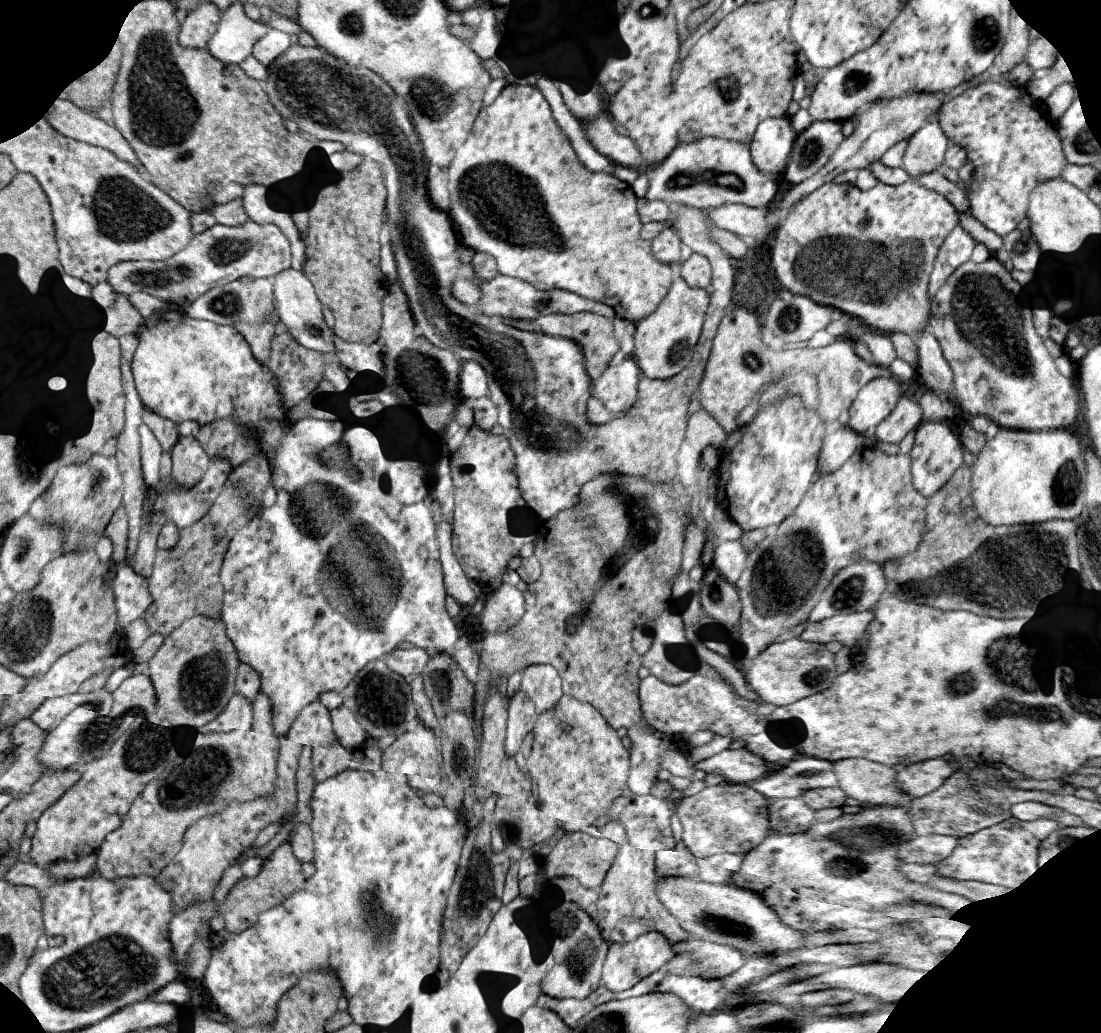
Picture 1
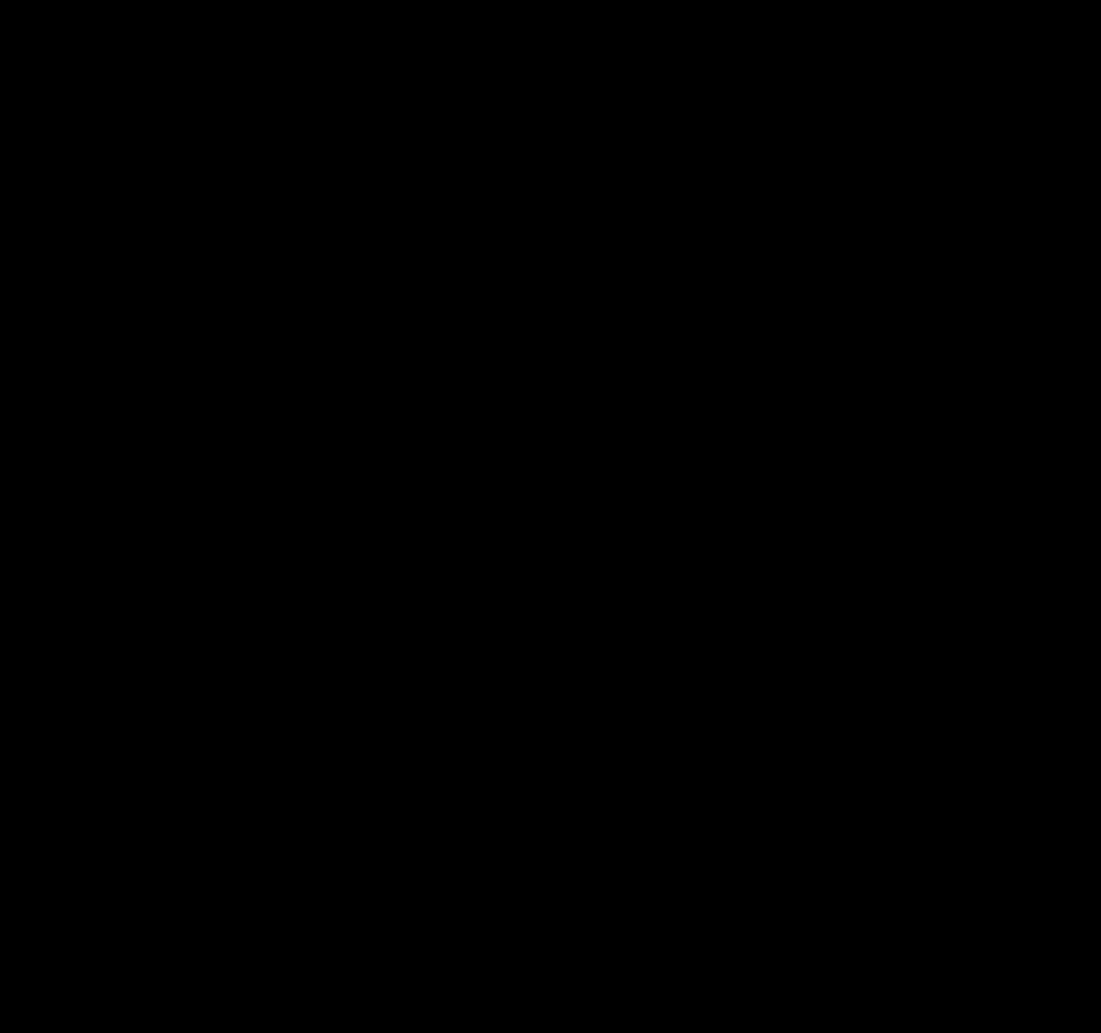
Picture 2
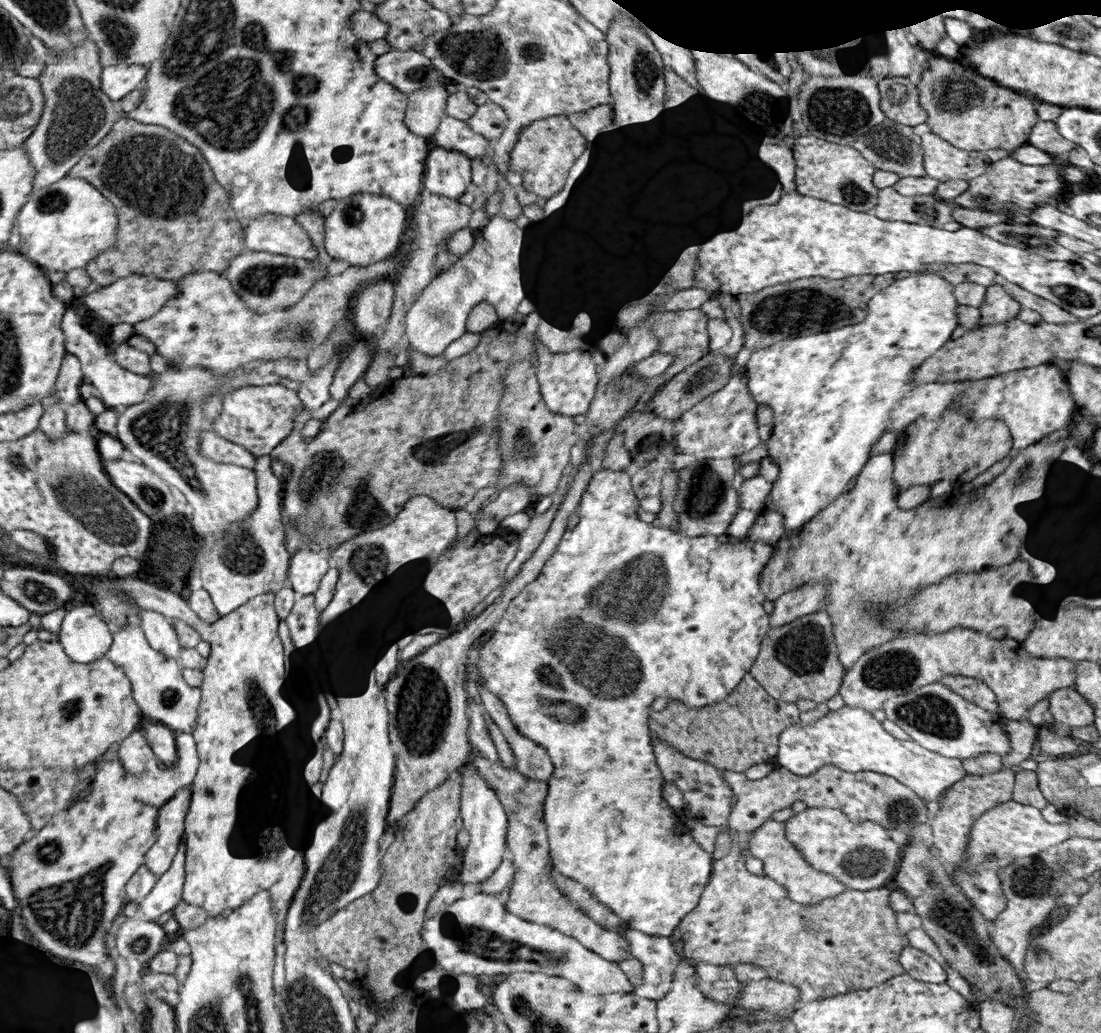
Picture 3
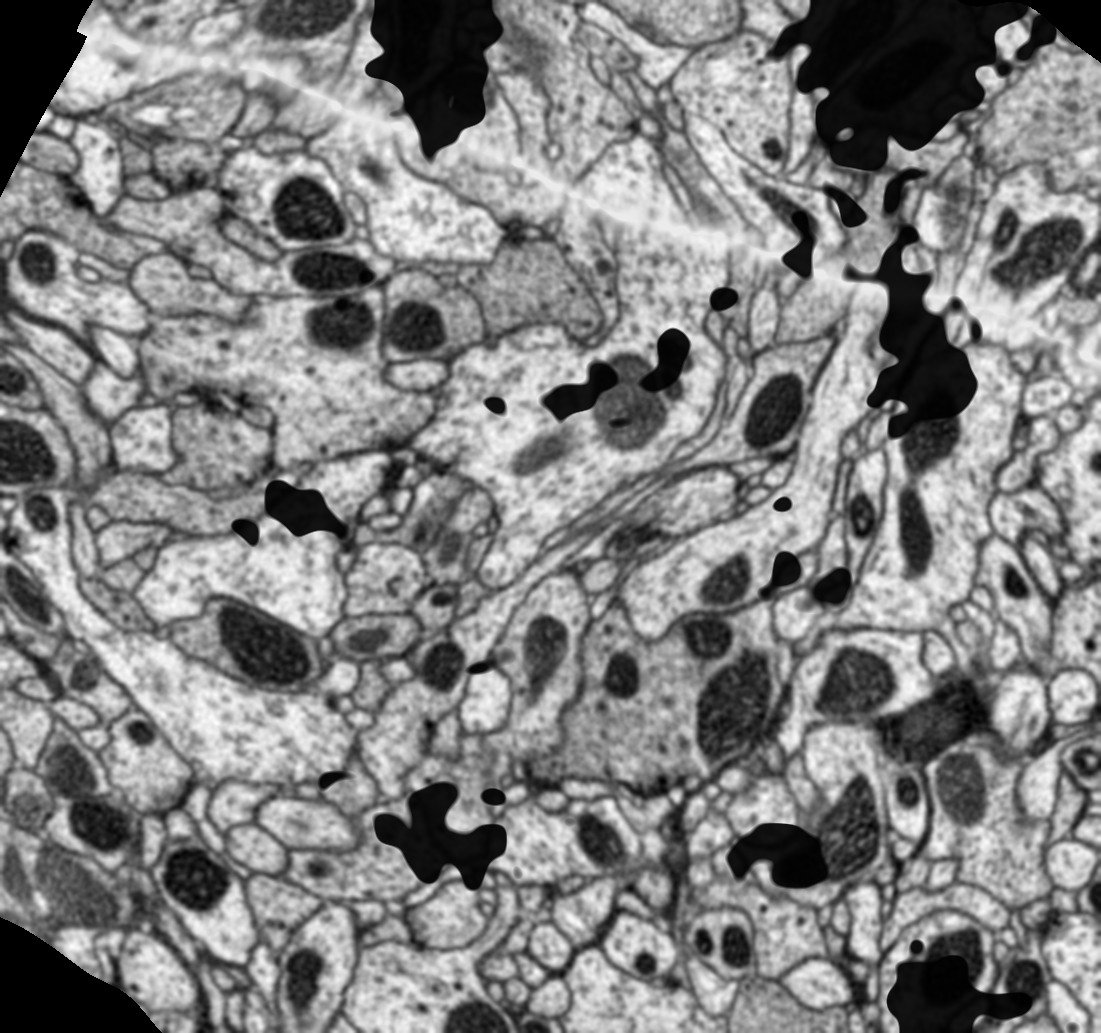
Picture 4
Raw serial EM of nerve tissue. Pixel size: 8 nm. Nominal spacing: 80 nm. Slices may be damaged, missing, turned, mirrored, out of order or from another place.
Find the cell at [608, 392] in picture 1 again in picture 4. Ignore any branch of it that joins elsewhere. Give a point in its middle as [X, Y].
[793, 613]

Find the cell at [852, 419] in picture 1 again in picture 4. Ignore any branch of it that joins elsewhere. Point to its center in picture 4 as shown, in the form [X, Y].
[862, 936]

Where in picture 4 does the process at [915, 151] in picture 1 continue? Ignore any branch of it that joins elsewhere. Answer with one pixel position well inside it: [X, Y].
[1071, 864]

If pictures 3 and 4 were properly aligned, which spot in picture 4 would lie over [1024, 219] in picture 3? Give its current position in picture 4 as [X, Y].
[7, 621]

